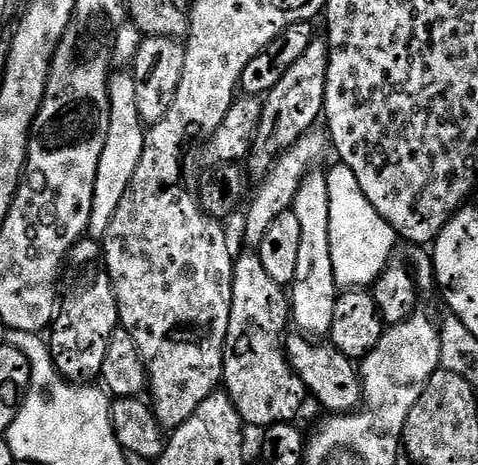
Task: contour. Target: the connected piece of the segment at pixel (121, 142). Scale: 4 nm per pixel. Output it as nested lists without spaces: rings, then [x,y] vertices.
[[[115,72],[110,79],[110,118],[108,119],[108,139],[104,139],[104,153],[97,168],[96,189],[93,191],[92,215],[89,217],[87,236],[91,240],[103,240],[115,217],[120,200],[131,185],[132,175],[136,173],[143,157],[147,126],[136,105],[136,79],[133,72]]]

